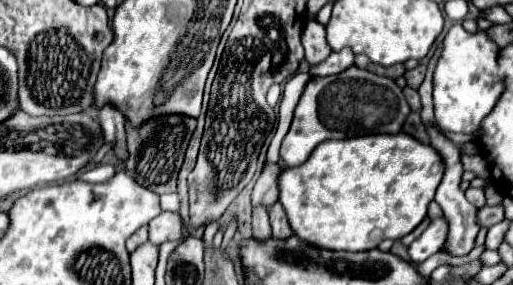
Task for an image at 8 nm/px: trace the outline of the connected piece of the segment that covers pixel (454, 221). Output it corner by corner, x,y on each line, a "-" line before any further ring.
427,124
427,134
431,138
431,146
441,154
443,162
445,162
445,176
437,188
437,194
435,194
435,202
443,208
443,214
445,218
449,220
449,240
447,240
447,252
451,252
453,256
463,256
467,252
471,252
473,248
473,242
475,242
475,236
479,232
479,226
475,222
475,214
477,214
477,208
467,202
463,190
459,188
459,182
461,182
461,174
463,174
463,166
461,166
461,152
459,152
459,146
449,140
437,126
433,124

